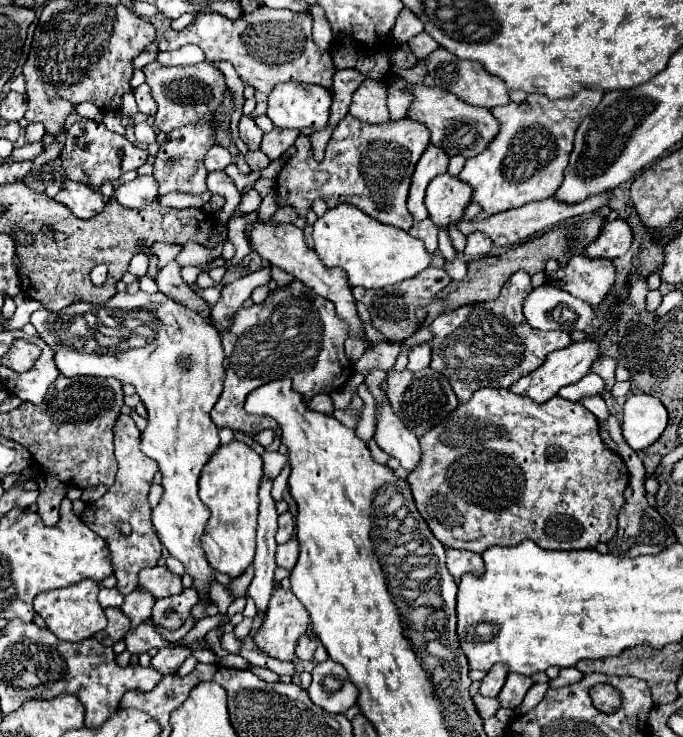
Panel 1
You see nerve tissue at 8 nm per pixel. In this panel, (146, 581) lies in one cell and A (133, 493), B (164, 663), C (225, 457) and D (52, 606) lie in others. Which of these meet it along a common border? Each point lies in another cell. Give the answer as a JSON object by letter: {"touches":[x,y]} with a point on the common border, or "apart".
{"A":{"touches":[141,570]},"B":"apart","C":"apart","D":"apart"}

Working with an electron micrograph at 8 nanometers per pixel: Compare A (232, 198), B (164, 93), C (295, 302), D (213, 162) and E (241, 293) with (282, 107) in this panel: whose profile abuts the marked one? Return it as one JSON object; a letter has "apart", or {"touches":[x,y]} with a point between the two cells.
{"A":"apart","B":"apart","C":"apart","D":"apart","E":"apart"}

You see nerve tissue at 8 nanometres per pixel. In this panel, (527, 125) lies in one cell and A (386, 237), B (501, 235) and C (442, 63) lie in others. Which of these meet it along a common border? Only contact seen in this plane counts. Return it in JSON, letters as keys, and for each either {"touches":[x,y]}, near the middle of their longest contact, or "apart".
{"A":"apart","B":{"touches":[519,206]},"C":{"touches":[500,105]}}

